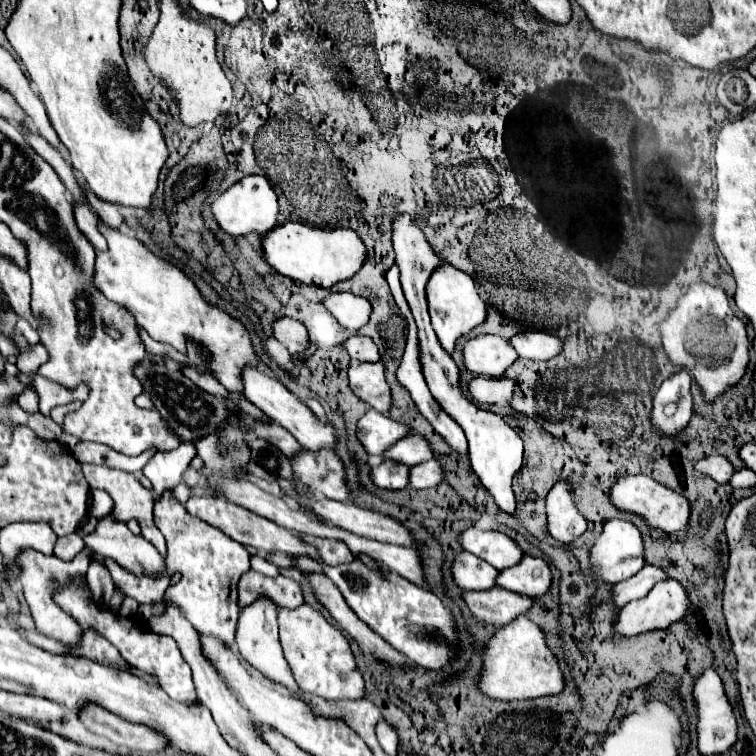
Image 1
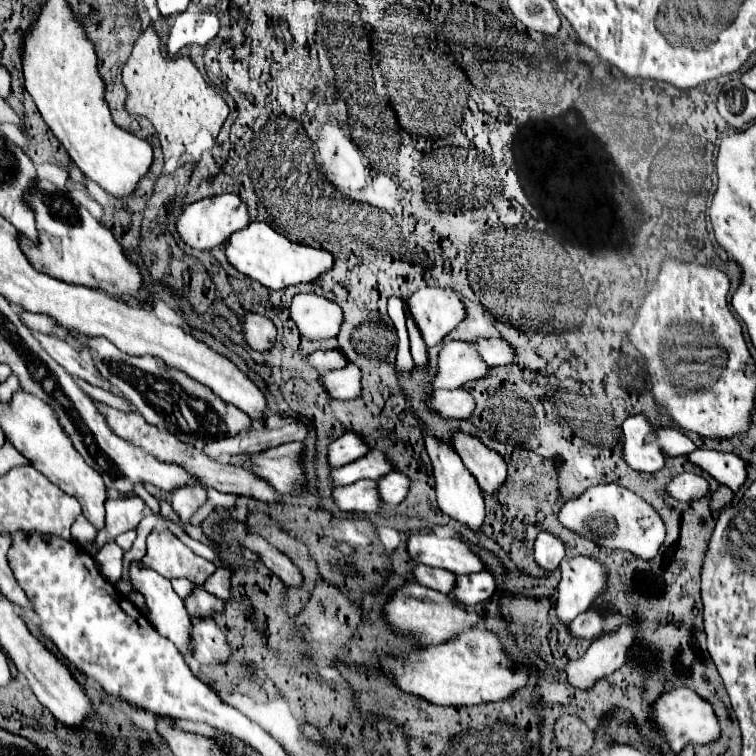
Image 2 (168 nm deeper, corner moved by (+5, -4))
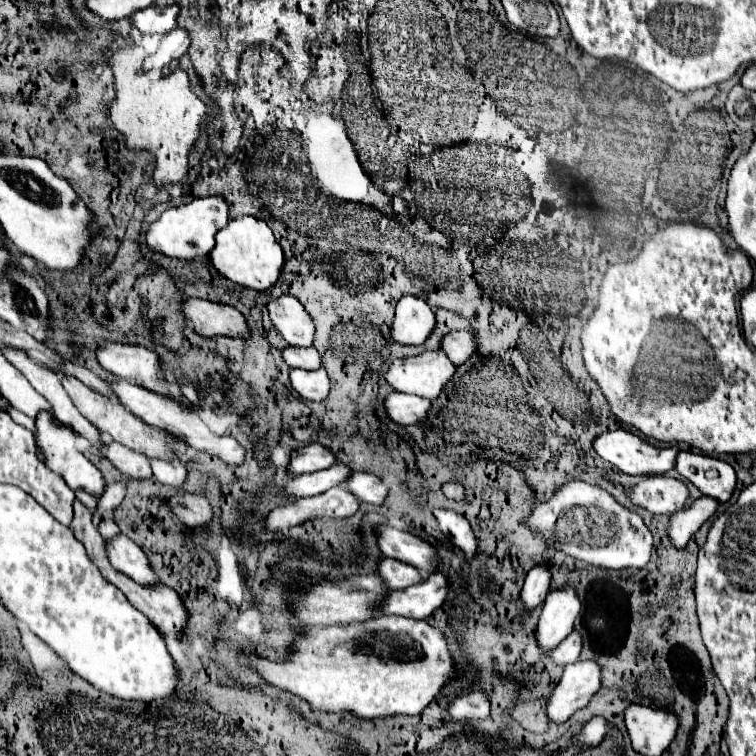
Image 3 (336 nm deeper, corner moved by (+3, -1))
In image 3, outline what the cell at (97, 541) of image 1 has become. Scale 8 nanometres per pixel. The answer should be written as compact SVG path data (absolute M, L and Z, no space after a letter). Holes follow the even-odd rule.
M39 413L37 417L37 443L41 445L43 453L45 453L45 465L49 469L53 469L57 475L65 477L65 483L71 487L71 489L85 489L87 493L95 495L95 497L101 497L103 495L103 489L105 489L105 483L103 483L103 475L101 471L75 447L75 435L71 429L65 429L65 427L57 427L51 417L47 413Z

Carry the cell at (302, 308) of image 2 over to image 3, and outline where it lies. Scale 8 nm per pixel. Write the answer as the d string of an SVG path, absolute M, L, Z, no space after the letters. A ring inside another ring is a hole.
M281 295L279 299L269 301L267 311L273 327L289 345L313 345L313 321L309 321L309 313L301 309L301 303L295 297Z

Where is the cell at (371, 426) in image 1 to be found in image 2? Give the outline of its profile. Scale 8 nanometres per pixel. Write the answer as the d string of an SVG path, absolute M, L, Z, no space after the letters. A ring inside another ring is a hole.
M349 430L339 440L331 442L329 446L329 464L331 466L345 466L351 464L351 460L359 460L361 456L367 456L371 450L367 438L361 432Z

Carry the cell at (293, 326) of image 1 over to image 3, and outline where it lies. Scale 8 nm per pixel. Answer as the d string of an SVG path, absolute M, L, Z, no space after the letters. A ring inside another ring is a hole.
M189 297L181 303L181 311L185 321L191 323L193 331L201 337L249 337L245 317L235 307Z

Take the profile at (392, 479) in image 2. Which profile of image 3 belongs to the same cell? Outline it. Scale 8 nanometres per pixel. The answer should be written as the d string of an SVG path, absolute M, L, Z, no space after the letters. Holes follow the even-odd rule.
M353 471L345 481L345 489L349 493L353 493L359 501L373 503L373 505L381 505L387 497L387 489L381 483L381 479L373 477L371 473Z

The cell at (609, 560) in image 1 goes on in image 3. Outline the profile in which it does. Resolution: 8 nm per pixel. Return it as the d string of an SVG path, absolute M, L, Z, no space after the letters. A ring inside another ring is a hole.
M571 587L551 591L543 603L539 625L535 631L537 647L543 653L551 653L571 631L581 611L581 603Z

